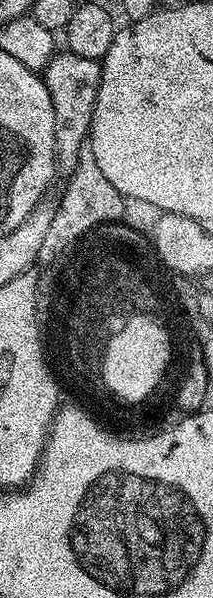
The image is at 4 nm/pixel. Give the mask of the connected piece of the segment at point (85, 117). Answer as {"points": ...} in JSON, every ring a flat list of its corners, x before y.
{"points":[[55,51,53,58,46,63,44,79,54,107,58,167,63,173,69,174,74,171,80,146,88,140,90,135,90,123,96,106,96,94,101,77,102,65,99,61,80,58,72,51]]}

